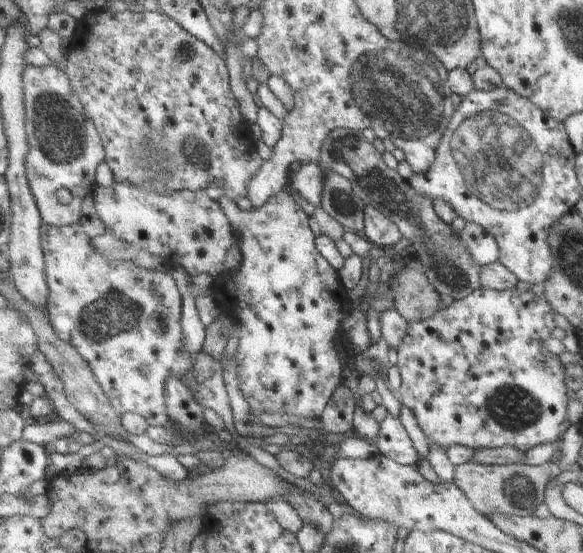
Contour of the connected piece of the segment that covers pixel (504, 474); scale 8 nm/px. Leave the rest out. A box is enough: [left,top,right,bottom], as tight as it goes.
[454,463,560,519]

